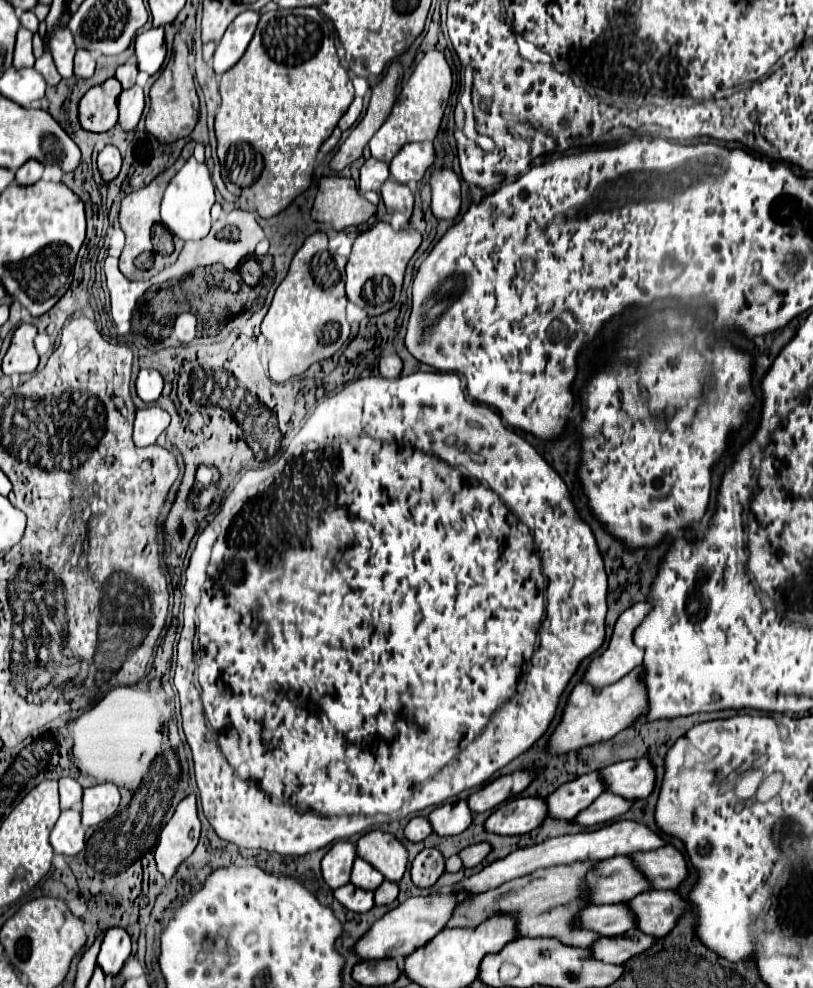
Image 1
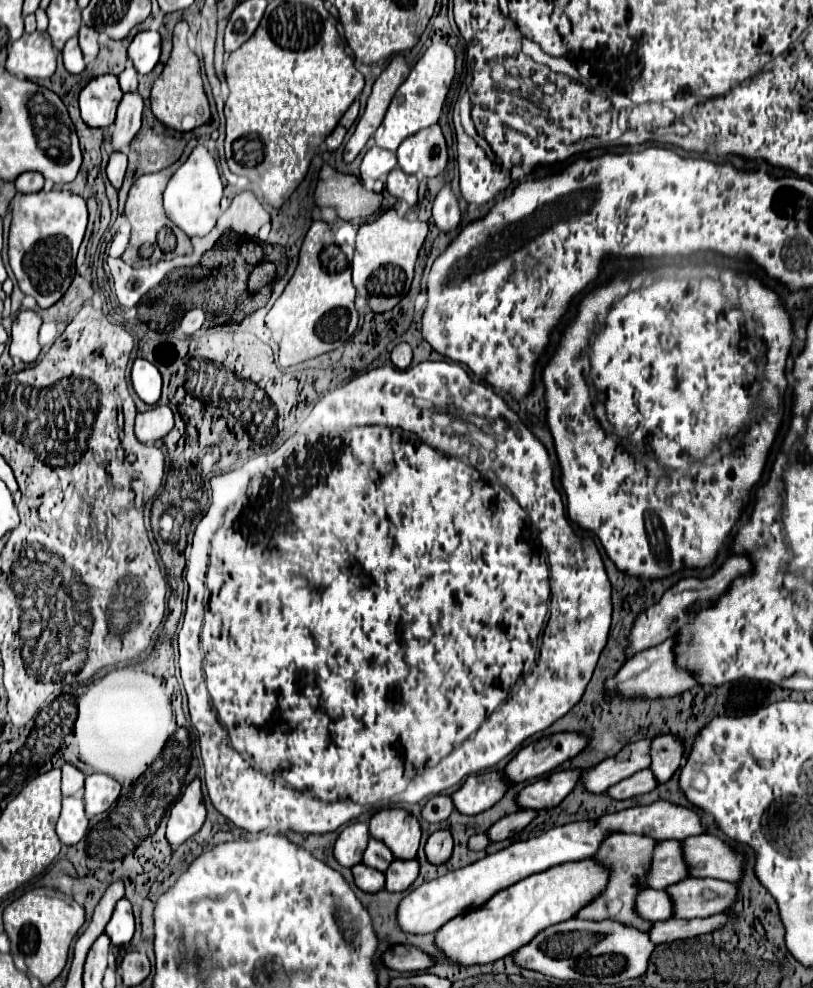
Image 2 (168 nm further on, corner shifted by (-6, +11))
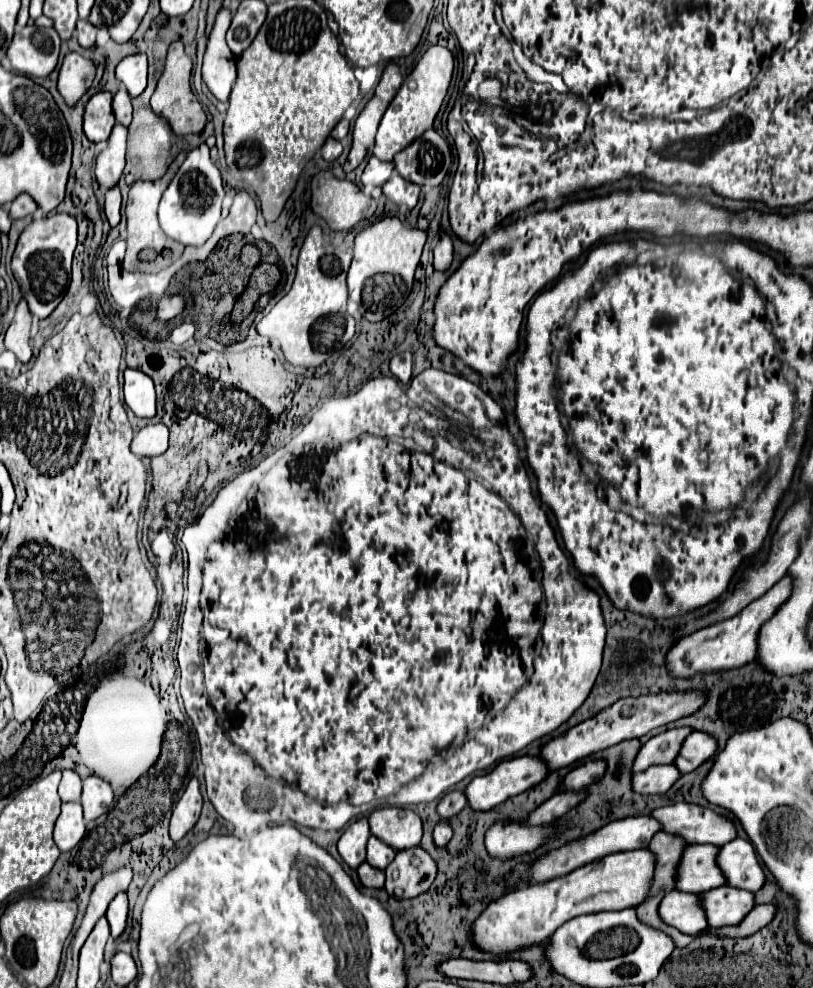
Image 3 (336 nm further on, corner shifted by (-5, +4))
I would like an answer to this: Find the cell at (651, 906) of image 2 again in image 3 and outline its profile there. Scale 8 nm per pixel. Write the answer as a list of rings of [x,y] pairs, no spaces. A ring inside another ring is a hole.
[[[677,890],[669,892],[659,906],[659,914],[669,926],[675,926],[685,934],[697,936],[709,928],[703,912],[703,902],[695,898],[695,894]]]

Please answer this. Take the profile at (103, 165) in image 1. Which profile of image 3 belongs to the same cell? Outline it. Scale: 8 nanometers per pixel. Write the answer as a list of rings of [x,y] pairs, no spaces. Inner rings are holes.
[[[115,186],[109,192],[105,192],[105,216],[107,216],[107,222],[111,228],[115,228],[121,220],[119,206],[121,206],[121,194],[119,194],[119,188]]]

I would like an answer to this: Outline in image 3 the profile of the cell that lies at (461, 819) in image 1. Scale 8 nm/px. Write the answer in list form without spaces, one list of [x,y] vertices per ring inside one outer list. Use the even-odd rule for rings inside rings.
[[[525,754],[525,756],[511,758],[511,760],[503,760],[493,770],[489,770],[487,774],[475,776],[469,782],[469,786],[465,788],[465,794],[467,794],[467,800],[469,800],[471,808],[475,808],[475,810],[489,810],[489,808],[495,808],[497,804],[505,802],[507,798],[517,796],[519,792],[523,792],[523,790],[539,784],[543,778],[547,778],[547,774],[549,774],[549,768],[547,768],[547,764],[545,764],[543,758]]]

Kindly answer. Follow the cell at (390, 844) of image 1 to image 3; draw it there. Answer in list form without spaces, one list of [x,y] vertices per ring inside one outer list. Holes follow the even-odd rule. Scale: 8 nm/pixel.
[[[379,808],[369,814],[371,834],[395,850],[413,848],[421,842],[421,818],[409,808]]]

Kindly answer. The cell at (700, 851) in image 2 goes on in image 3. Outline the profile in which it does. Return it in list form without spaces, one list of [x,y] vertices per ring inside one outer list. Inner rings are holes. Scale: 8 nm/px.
[[[735,838],[733,842],[725,844],[717,860],[723,874],[727,876],[727,884],[751,892],[757,892],[765,884],[765,872],[749,840]]]

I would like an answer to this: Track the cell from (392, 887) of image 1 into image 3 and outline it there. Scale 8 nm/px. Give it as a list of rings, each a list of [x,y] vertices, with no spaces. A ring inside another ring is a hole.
[[[421,848],[399,850],[395,860],[385,868],[385,890],[395,898],[415,898],[429,890],[437,876],[437,862]]]

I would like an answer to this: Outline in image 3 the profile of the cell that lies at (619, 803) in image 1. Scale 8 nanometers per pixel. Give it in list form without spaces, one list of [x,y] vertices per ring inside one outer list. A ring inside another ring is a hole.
[[[657,764],[651,766],[633,778],[633,790],[639,794],[665,794],[677,780],[681,772],[675,764]]]

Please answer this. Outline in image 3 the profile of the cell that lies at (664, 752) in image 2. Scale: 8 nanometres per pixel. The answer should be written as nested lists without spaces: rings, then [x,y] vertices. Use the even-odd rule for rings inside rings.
[[[691,732],[685,742],[683,748],[679,752],[679,756],[675,758],[675,766],[687,774],[693,772],[695,768],[699,768],[705,760],[709,760],[711,756],[717,754],[717,740],[713,736],[707,736],[707,732]]]

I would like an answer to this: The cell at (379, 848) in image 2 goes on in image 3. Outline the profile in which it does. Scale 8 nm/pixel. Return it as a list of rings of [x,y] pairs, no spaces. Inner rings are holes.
[[[371,836],[367,842],[367,862],[379,870],[385,870],[387,864],[395,858],[395,850],[391,850],[385,842]]]

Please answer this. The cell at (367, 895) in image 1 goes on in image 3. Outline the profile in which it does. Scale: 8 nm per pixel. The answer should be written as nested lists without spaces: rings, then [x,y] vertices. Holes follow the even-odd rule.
[[[363,864],[357,868],[357,874],[359,874],[359,880],[363,886],[367,888],[383,888],[383,882],[385,882],[385,874],[377,868],[373,868],[371,864]]]

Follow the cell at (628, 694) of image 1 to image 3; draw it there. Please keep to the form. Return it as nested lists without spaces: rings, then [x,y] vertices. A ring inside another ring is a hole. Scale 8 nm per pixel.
[[[785,576],[767,594],[763,594],[759,600],[751,602],[747,608],[743,608],[733,618],[721,620],[719,624],[711,624],[709,628],[695,630],[693,634],[681,638],[667,654],[667,666],[671,668],[671,674],[681,676],[681,678],[691,678],[693,674],[731,670],[731,668],[743,666],[747,662],[753,662],[757,656],[759,628],[767,620],[771,620],[771,616],[791,596],[791,592],[793,592],[793,580],[791,580],[791,576]]]

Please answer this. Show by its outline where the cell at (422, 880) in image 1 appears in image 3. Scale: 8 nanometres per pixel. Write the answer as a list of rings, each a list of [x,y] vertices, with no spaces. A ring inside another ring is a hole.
[[[441,820],[433,830],[433,840],[437,846],[445,846],[451,840],[451,836],[453,836],[453,830],[451,830],[449,822],[445,822],[445,820]]]

